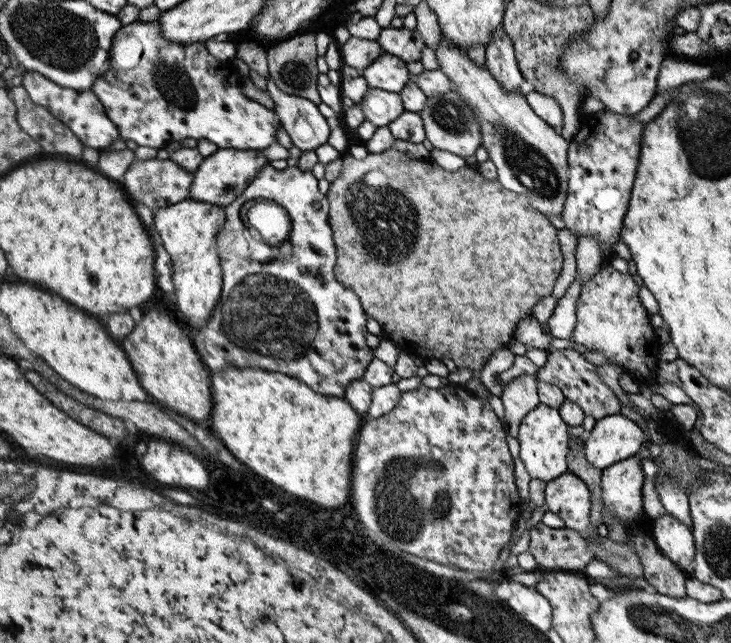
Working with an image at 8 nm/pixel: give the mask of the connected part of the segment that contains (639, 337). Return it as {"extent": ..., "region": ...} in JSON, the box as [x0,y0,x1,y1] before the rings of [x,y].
{"extent":[571,264,661,384],"region":[[[611,264],[602,267],[590,280],[581,286],[577,302],[577,323],[573,330],[571,340],[576,344],[586,346],[592,352],[600,352],[608,358],[608,363],[616,364],[624,368],[624,373],[630,374],[638,383],[653,384],[656,380],[660,361],[658,348],[661,342],[656,335],[656,328],[652,326],[652,318],[638,297],[639,287],[636,285],[631,274],[623,274],[616,271]]]}

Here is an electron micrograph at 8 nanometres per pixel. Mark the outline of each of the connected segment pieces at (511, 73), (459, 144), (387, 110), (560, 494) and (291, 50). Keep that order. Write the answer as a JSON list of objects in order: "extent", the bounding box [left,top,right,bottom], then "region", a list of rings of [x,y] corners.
[{"extent":[486,25,524,93],"region":[[[502,25],[491,34],[489,43],[486,46],[487,69],[493,74],[494,79],[502,83],[505,91],[523,93],[521,86],[524,78],[515,58],[512,41]]]},{"extent":[419,90,481,158],"region":[[[453,90],[448,93],[428,97],[425,107],[419,112],[423,120],[425,138],[430,140],[433,148],[446,150],[463,158],[475,155],[481,146],[481,124],[476,120],[473,109]]]},{"extent":[359,87,405,127],"region":[[[368,87],[359,103],[365,120],[369,120],[377,127],[387,126],[405,111],[400,93],[382,89]]]},{"extent":[545,472,592,537],"region":[[[566,472],[546,482],[545,501],[548,511],[558,514],[565,522],[565,528],[576,530],[582,537],[592,537],[592,510],[591,510],[591,492],[586,483],[578,478],[578,475]]]},{"extent":[265,34,321,103],"region":[[[296,34],[283,41],[274,42],[265,47],[269,74],[276,86],[292,96],[301,96],[314,102],[321,103],[317,89],[317,78],[320,74],[316,66],[317,45],[314,34]]]}]

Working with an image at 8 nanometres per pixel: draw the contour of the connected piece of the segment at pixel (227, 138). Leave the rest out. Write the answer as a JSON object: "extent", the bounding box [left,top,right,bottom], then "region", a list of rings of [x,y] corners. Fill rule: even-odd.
{"extent":[90,20,281,151],"region":[[[138,20],[117,30],[113,36],[109,69],[96,78],[90,91],[98,97],[106,116],[117,126],[119,138],[134,140],[138,146],[162,149],[172,141],[206,138],[219,149],[263,151],[277,140],[281,122],[272,109],[242,93],[243,78],[232,59],[221,61],[212,57],[203,42],[180,46],[163,37],[158,21]]]}

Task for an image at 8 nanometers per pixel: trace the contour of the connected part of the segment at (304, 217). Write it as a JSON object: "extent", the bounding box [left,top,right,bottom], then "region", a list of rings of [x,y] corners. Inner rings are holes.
{"extent":[192,164,375,399],"region":[[[267,164],[258,171],[254,180],[244,190],[244,193],[235,198],[230,204],[225,206],[225,223],[222,230],[217,234],[216,242],[218,243],[220,266],[222,267],[222,292],[219,303],[217,304],[214,314],[208,319],[208,322],[192,337],[193,345],[205,366],[211,372],[220,372],[226,366],[238,366],[238,368],[246,368],[246,366],[254,366],[254,368],[262,368],[267,371],[279,372],[287,374],[292,378],[305,382],[311,390],[315,390],[318,394],[345,399],[346,387],[356,379],[362,379],[366,367],[375,357],[373,350],[366,343],[366,320],[368,315],[362,308],[362,303],[355,292],[344,286],[335,277],[333,268],[337,263],[337,248],[329,225],[329,202],[324,194],[321,194],[318,188],[318,179],[311,171],[300,170],[296,164],[290,164],[283,170],[278,170],[272,165]],[[256,200],[274,201],[276,204],[283,206],[289,214],[291,220],[291,231],[286,240],[283,240],[280,246],[270,246],[266,244],[260,234],[255,230],[250,230],[243,222],[243,210],[251,202]]]}

